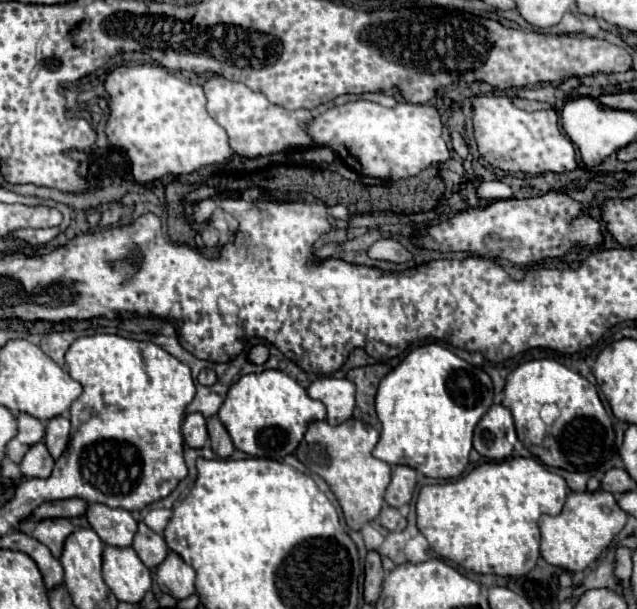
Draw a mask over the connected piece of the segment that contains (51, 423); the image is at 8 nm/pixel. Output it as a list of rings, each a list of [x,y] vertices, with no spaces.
[[[55,416],[55,418],[47,420],[45,430],[47,430],[45,432],[45,446],[47,446],[49,454],[57,460],[63,454],[67,442],[69,442],[69,430],[71,430],[69,418]]]

